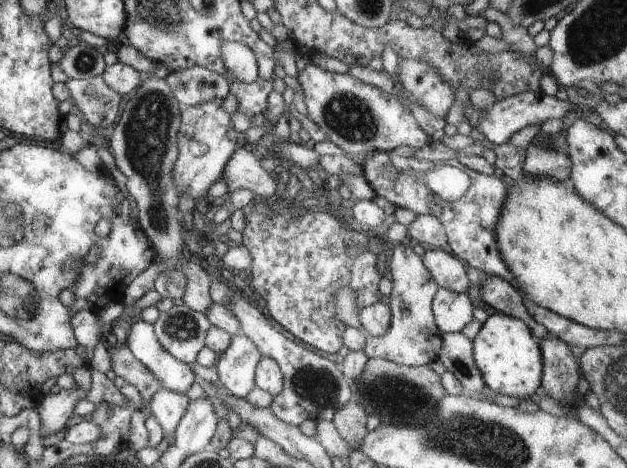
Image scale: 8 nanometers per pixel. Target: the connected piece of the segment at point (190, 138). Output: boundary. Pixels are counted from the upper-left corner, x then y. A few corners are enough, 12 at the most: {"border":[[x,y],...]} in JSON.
{"border":[[216,98],[181,108],[174,183],[211,198],[242,145]]}

